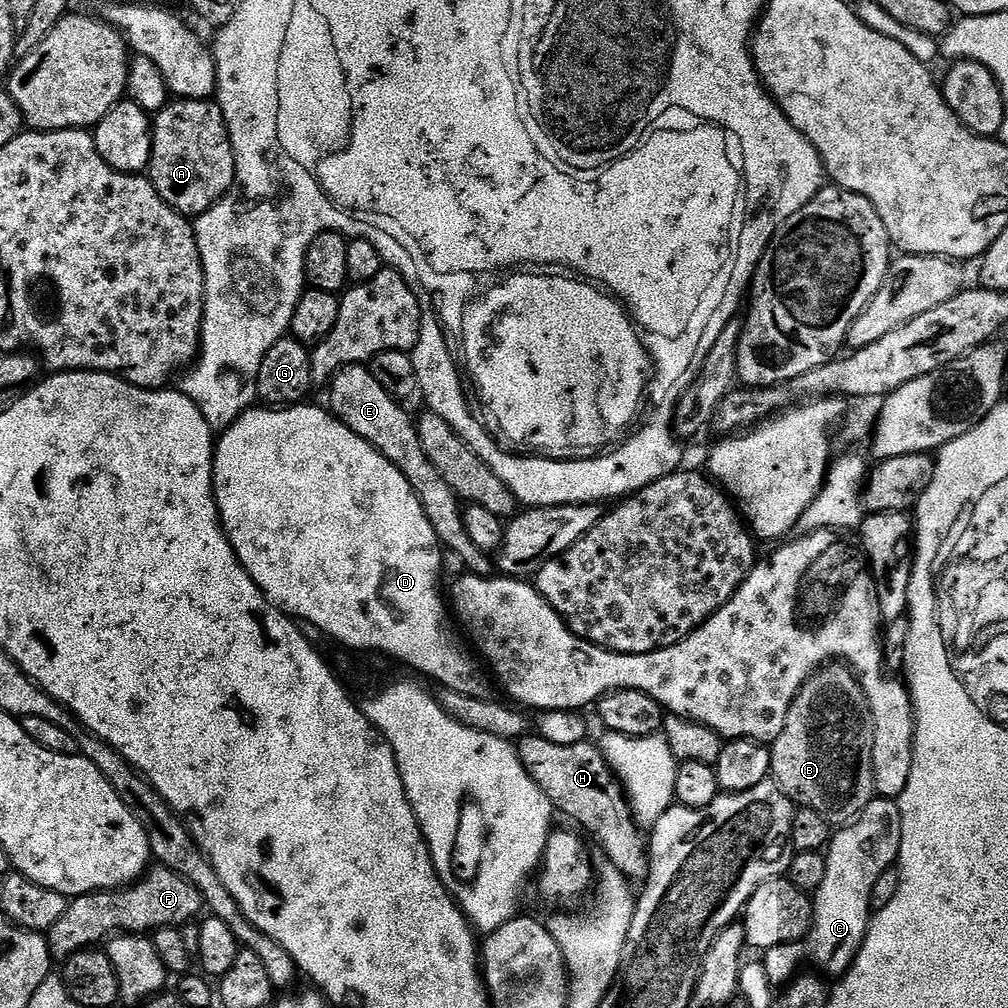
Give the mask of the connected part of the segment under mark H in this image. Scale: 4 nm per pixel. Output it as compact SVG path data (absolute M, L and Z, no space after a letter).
M525 734L518 741L518 751L526 774L530 774L542 794L550 798L553 809L581 824L602 848L605 859L623 873L625 879L634 882L646 880L648 851L645 833L643 836L626 793L599 747L592 742L558 746L545 736Z

